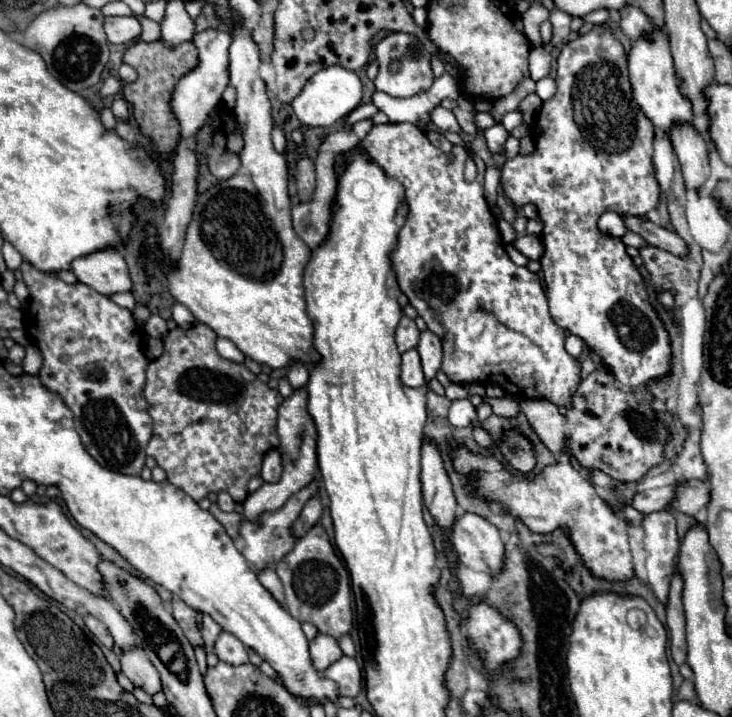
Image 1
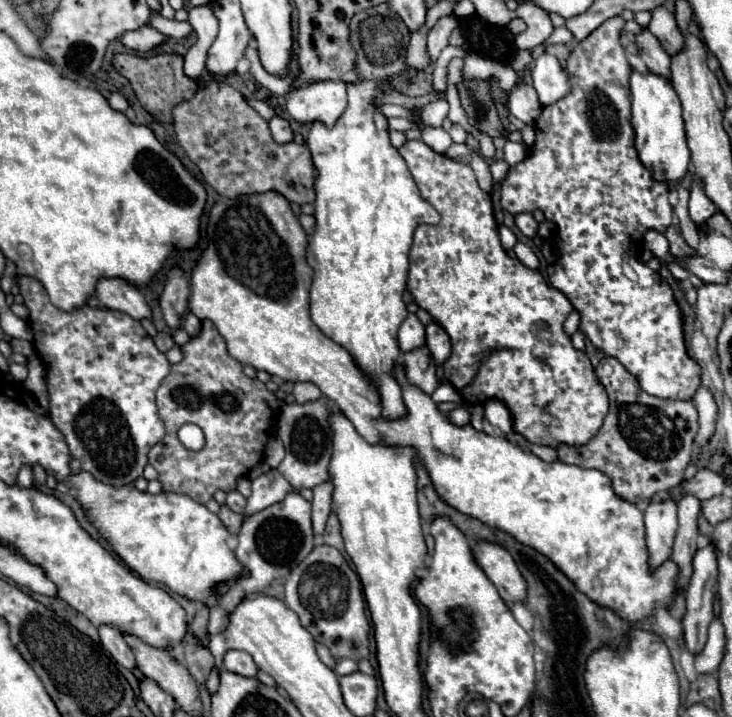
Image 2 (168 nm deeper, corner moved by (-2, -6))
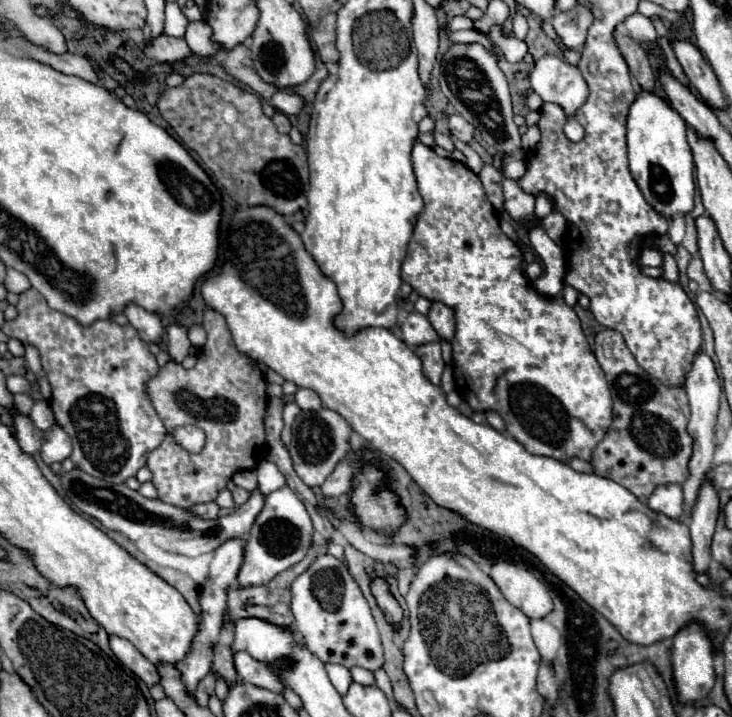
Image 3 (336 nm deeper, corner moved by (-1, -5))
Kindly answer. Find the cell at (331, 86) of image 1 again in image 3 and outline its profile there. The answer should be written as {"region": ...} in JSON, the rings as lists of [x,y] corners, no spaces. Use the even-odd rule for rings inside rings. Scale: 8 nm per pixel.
{"region":[[[279,90],[277,94],[273,94],[273,98],[269,100],[271,106],[275,106],[279,112],[287,114],[287,116],[293,116],[293,114],[299,114],[305,106],[305,98],[295,94],[295,92],[287,92],[287,90]]]}

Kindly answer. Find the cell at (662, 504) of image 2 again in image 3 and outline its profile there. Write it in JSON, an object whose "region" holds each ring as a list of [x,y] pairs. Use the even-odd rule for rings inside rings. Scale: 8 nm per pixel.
{"region":[[[665,484],[665,488],[657,488],[657,492],[653,492],[653,496],[649,498],[647,506],[657,514],[665,514],[671,520],[679,520],[679,516],[683,512],[681,486],[679,484]]]}

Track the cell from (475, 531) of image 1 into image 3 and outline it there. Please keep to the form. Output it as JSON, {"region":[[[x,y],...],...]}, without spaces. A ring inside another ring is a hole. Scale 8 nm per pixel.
{"region":[[[495,562],[489,576],[507,598],[507,602],[523,610],[525,616],[543,618],[553,610],[547,588],[529,570],[519,568],[511,562]]]}

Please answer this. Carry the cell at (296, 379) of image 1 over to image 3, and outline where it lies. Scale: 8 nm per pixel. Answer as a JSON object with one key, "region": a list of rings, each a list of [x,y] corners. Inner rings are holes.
{"region":[[[299,388],[295,392],[295,402],[299,404],[301,410],[317,410],[317,408],[321,408],[321,398],[309,388]]]}

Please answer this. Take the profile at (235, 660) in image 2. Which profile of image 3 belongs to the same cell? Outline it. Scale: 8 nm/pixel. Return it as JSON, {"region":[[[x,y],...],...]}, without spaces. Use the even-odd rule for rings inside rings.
{"region":[[[235,652],[233,654],[233,664],[235,664],[235,670],[237,670],[241,680],[251,682],[259,688],[281,692],[283,686],[285,686],[281,682],[281,678],[277,676],[275,668],[269,668],[267,664],[261,664],[261,662],[253,660],[247,652]]]}

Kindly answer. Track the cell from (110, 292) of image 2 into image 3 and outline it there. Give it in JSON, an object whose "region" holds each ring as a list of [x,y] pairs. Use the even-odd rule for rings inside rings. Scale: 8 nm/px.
{"region":[[[127,304],[125,306],[125,316],[131,322],[131,326],[137,328],[139,336],[145,342],[159,342],[163,334],[163,324],[155,312],[147,312],[145,308],[137,304]]]}

